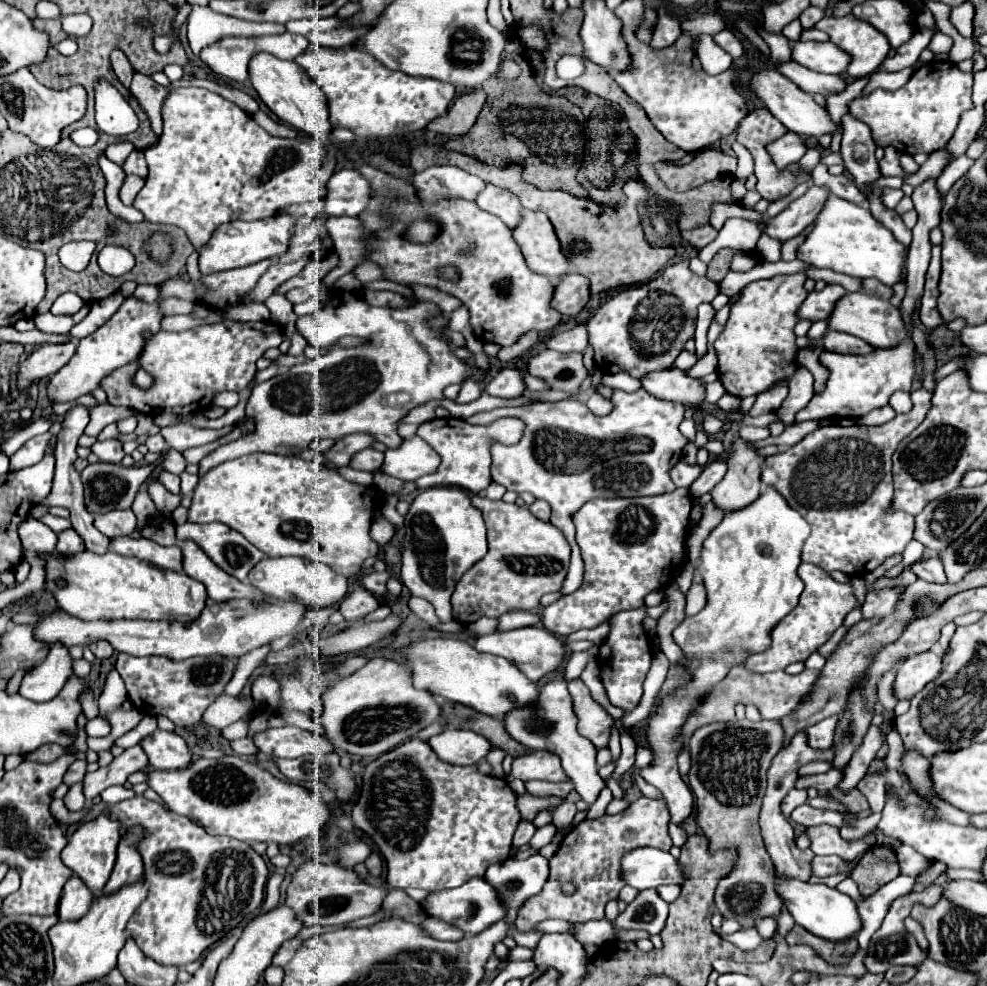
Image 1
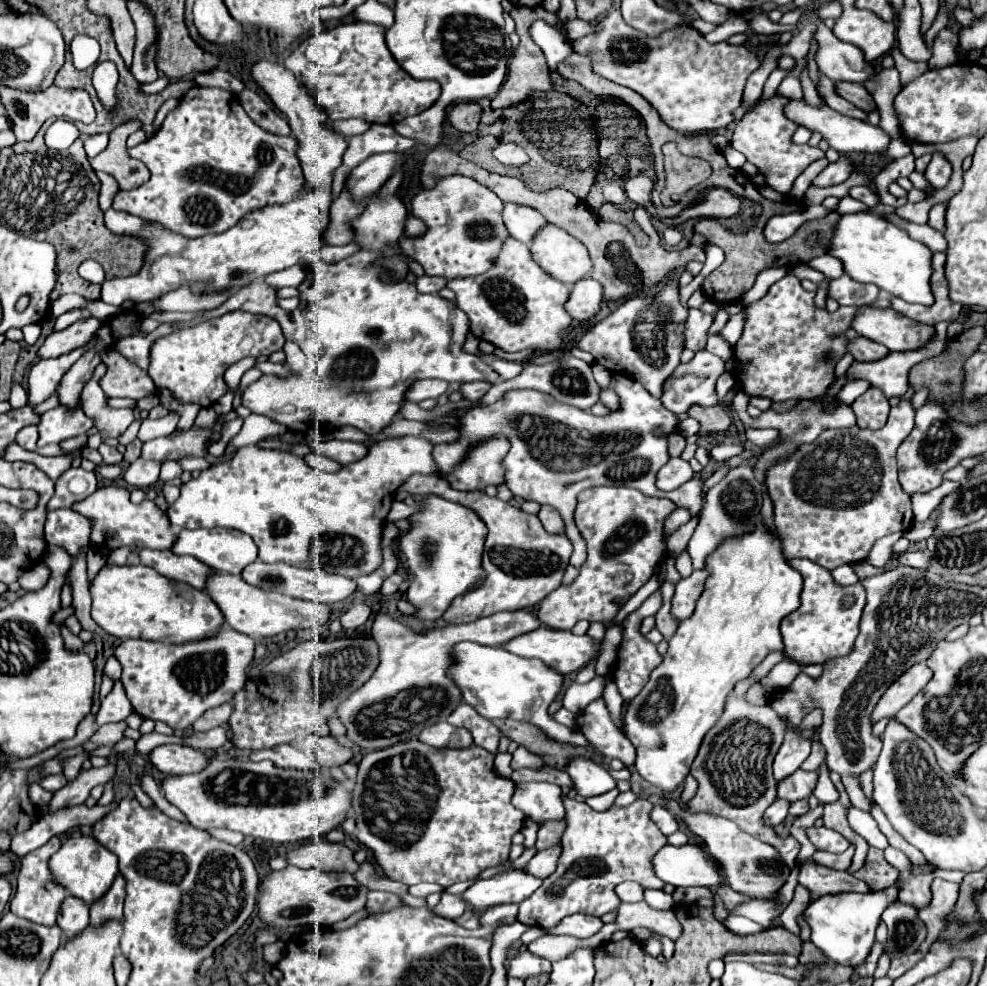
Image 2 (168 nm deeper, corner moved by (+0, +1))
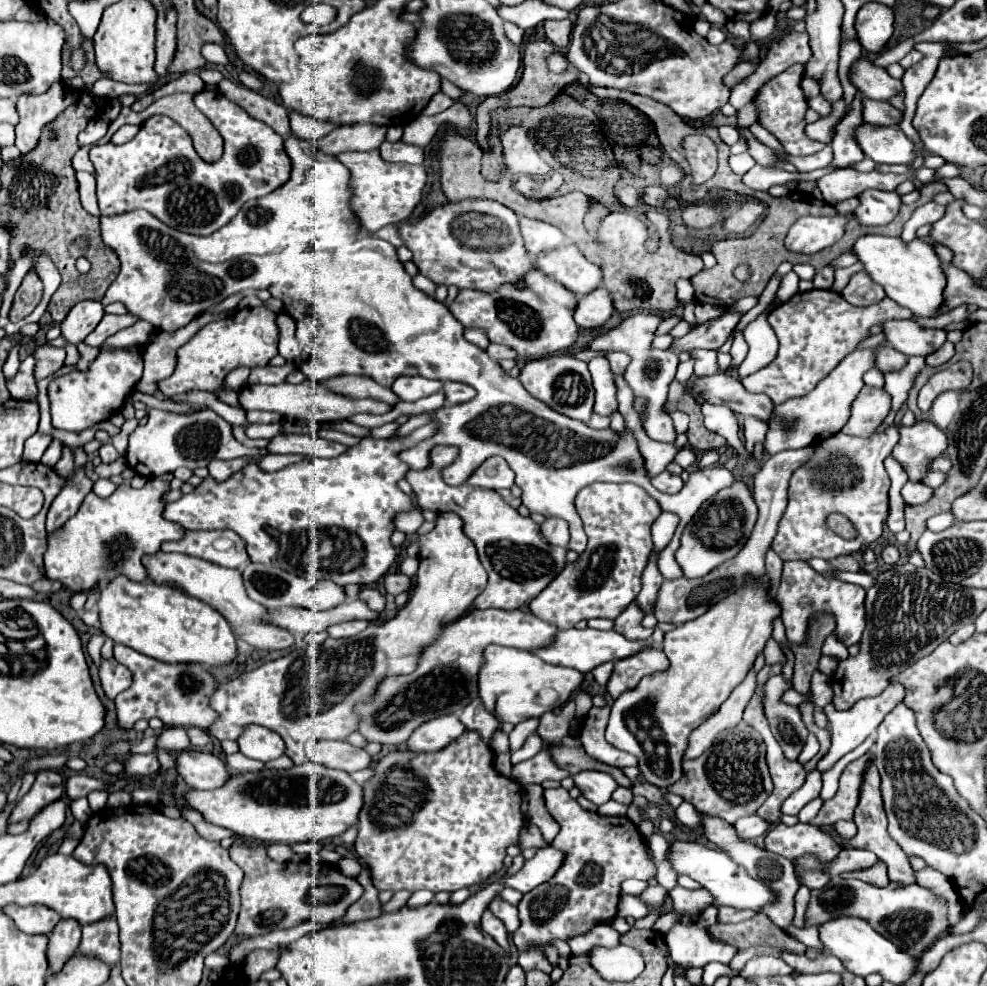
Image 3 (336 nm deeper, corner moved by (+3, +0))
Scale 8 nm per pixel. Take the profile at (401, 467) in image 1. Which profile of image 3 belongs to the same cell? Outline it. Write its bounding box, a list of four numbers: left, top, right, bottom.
[163,422,439,586]

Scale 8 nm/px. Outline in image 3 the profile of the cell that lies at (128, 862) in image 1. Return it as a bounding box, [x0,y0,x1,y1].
[79,916,119,964]

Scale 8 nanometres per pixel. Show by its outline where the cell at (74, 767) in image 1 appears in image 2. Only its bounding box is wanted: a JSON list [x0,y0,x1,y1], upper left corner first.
[40,775,68,791]

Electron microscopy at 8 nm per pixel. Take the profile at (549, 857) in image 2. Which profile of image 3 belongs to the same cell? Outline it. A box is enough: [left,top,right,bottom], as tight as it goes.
[521,784,561,846]

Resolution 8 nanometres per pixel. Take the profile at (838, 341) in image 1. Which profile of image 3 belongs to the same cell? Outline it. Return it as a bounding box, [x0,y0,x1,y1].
[875,344,907,372]

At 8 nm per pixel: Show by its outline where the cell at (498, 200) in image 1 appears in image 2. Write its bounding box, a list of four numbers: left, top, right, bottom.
[504,203,546,245]

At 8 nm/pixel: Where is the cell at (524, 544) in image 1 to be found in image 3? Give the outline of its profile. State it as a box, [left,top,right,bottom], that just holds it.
[407,446,565,610]

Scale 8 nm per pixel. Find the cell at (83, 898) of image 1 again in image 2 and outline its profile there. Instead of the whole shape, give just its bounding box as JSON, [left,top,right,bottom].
[58,897,88,941]

